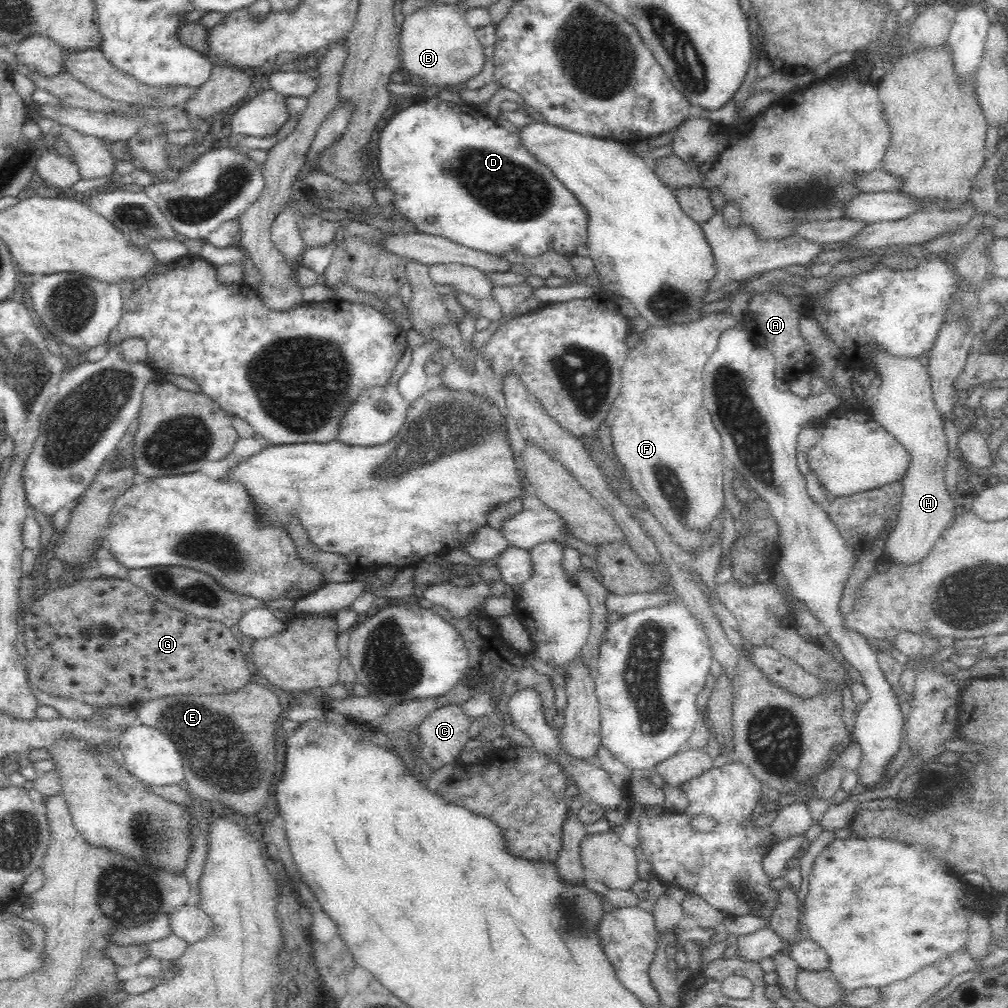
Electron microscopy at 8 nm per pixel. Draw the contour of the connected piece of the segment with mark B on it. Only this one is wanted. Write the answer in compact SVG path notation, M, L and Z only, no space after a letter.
M444 3L427 5L405 16L399 48L401 69L409 79L452 90L464 88L464 84L480 74L486 62L475 29L464 19L464 11Z

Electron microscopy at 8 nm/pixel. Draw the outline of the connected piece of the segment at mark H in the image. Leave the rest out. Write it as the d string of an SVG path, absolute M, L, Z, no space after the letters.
M876 343L871 344L869 351L870 366L880 376L882 384L862 405L910 453L910 464L901 478L901 509L885 542L884 556L892 564L910 568L926 559L944 529L958 515L956 502L950 497L944 479L948 458L946 435L934 404L928 367L924 367L917 358L889 356Z

